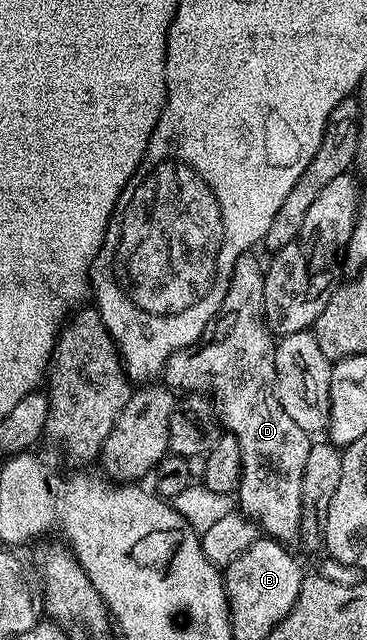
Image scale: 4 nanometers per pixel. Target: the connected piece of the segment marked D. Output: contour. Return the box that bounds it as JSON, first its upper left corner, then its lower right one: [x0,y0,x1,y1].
[162,255,310,543]

